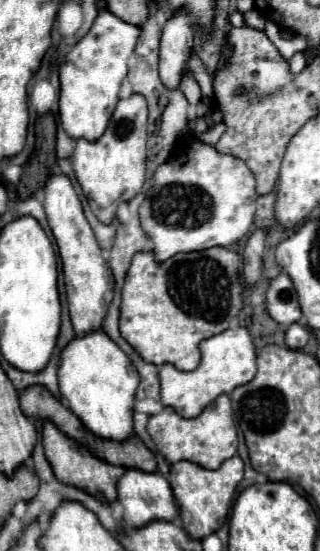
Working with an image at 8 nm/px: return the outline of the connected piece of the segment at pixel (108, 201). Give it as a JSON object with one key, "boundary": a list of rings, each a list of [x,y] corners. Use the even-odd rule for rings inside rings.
{"boundary":[[[132,95],[128,99],[120,99],[110,127],[104,131],[104,135],[98,141],[86,141],[78,139],[76,149],[70,157],[74,175],[82,187],[82,193],[86,195],[94,215],[110,225],[116,217],[116,207],[124,201],[130,201],[136,197],[144,185],[146,179],[146,125],[148,125],[148,107],[144,95]],[[124,127],[124,133],[120,133]]]}

